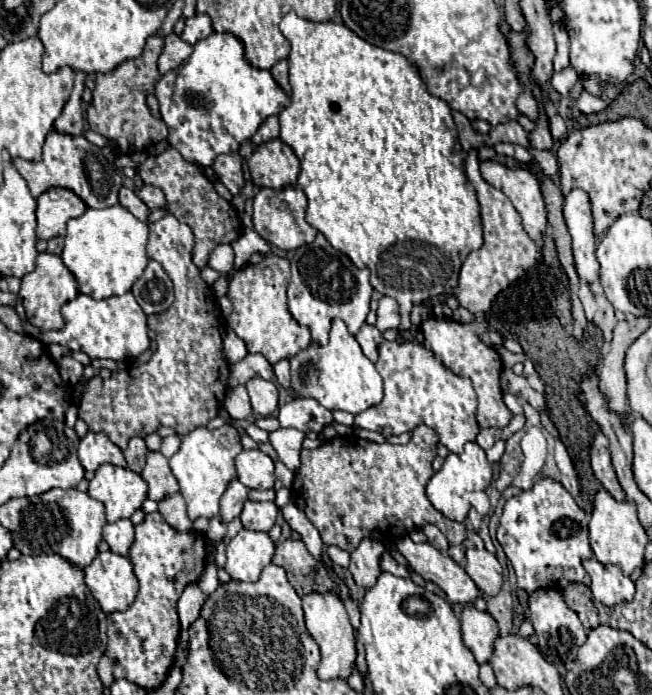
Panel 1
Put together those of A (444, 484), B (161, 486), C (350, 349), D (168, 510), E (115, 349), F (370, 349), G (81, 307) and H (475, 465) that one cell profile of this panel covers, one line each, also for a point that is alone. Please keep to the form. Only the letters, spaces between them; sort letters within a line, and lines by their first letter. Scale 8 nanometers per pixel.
A H
B
C
D
E G
F

